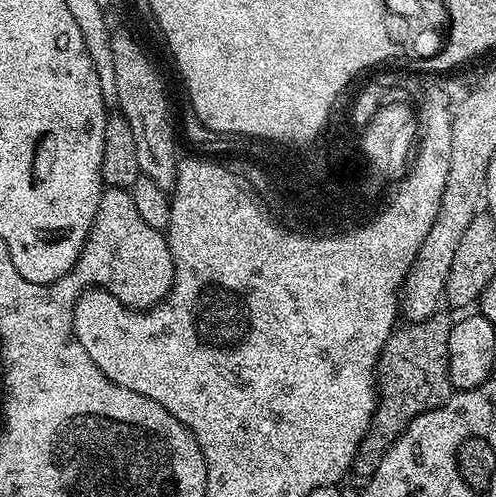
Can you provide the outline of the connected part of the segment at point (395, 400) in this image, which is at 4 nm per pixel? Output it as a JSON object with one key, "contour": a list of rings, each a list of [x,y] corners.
{"contour":[[[436,315],[424,321],[412,321],[396,328],[375,365],[377,400],[371,426],[365,431],[355,452],[354,476],[360,479],[372,477],[377,471],[379,460],[387,454],[387,448],[399,438],[425,411],[441,407],[452,395],[449,379],[449,331],[452,318]]]}

